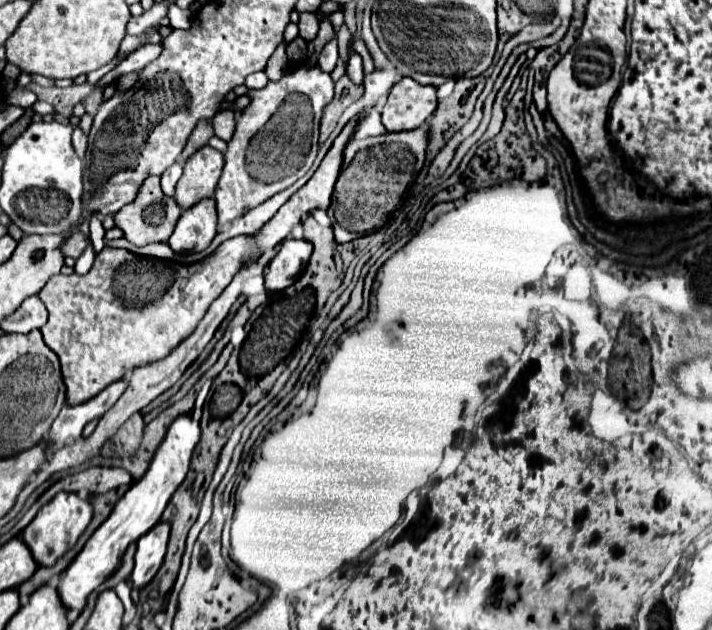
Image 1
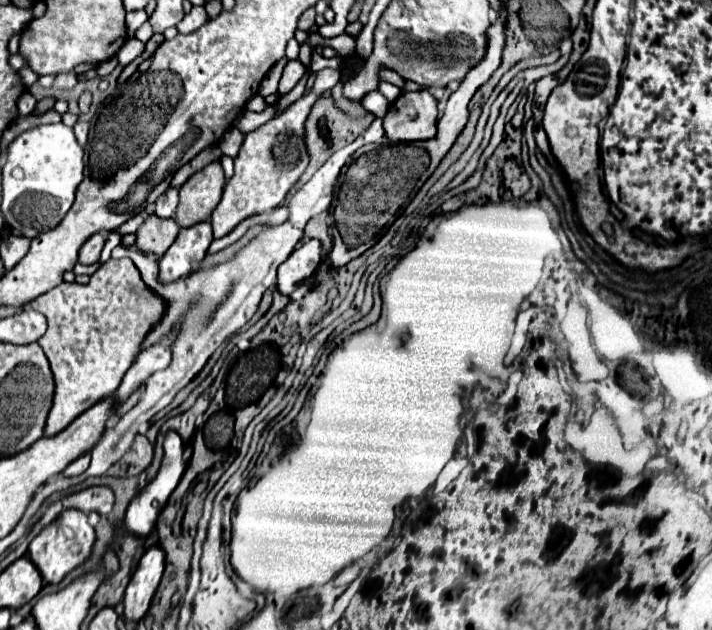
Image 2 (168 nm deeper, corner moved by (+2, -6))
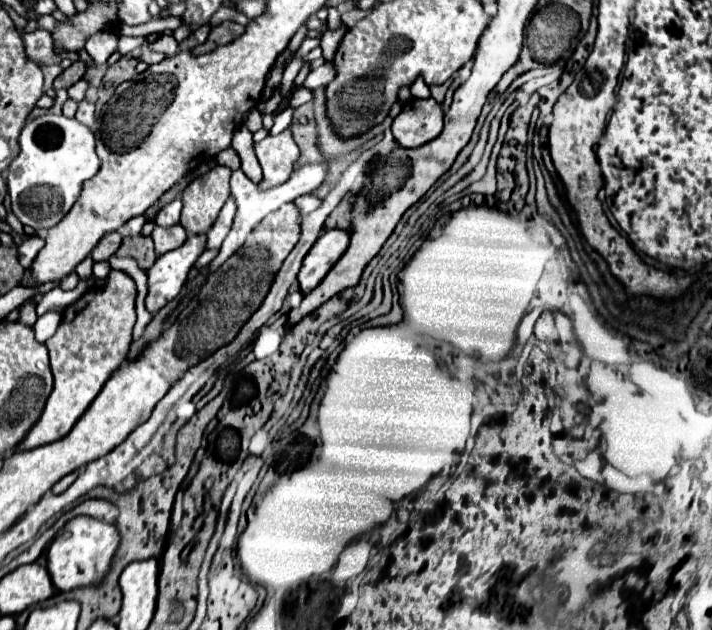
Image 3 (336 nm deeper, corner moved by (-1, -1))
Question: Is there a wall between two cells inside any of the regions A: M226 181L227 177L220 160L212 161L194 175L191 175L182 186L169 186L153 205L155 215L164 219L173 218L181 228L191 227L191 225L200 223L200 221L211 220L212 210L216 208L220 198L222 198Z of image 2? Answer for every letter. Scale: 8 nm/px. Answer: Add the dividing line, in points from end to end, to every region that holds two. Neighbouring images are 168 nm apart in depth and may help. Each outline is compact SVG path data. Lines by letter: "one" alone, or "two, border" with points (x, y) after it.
A: two, border (179, 187), (178, 202), (173, 217)

